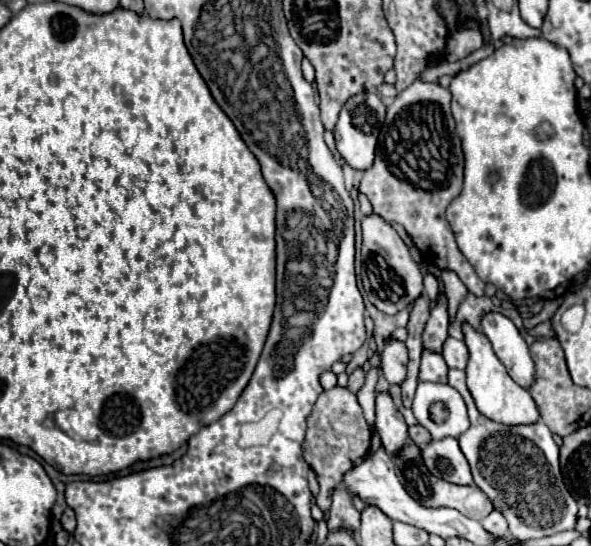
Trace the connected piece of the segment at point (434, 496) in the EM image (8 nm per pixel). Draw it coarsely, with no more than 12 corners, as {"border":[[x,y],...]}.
{"border":[[414,441],[392,457],[400,483],[422,505],[484,519],[492,503],[476,485],[426,471]]}

